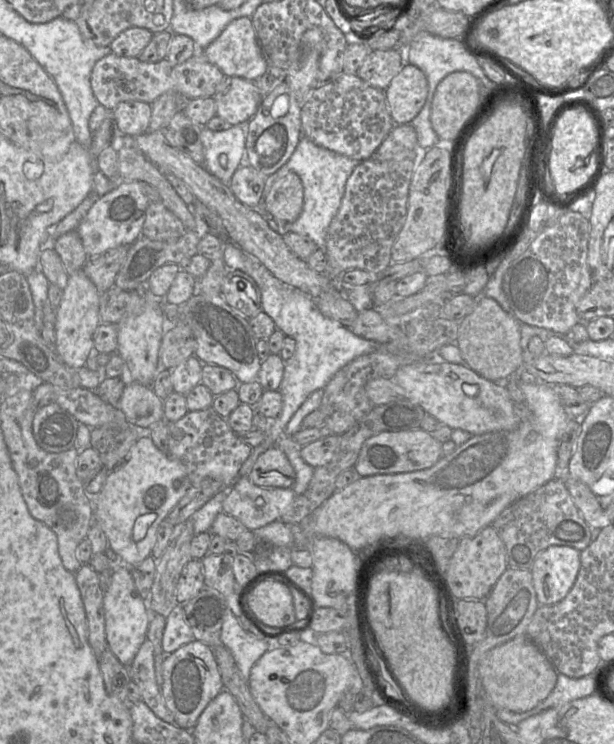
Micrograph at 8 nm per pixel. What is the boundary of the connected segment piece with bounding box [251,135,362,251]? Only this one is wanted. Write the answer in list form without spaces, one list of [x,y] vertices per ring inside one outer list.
[[[303,135],[286,164],[284,164],[275,173],[266,177],[259,205],[257,208],[251,209],[258,211],[263,217],[265,217],[267,214],[263,211],[263,206],[272,185],[278,179],[286,176],[290,172],[296,173],[301,179],[304,189],[303,210],[299,218],[294,222],[286,223],[276,221],[280,226],[278,227],[278,233],[280,235],[284,235],[287,232],[292,232],[307,236],[317,245],[319,249],[325,251],[328,228],[340,208],[345,192],[346,182],[354,169],[361,162],[362,161],[346,157],[318,146]]]

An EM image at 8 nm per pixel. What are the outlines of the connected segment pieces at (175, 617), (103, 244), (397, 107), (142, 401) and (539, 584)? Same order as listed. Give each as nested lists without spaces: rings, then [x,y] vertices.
[[[178,603],[166,618],[162,638],[163,651],[166,654],[171,654],[194,640],[192,629],[187,623],[183,605]]]
[[[136,181],[121,182],[113,190],[97,197],[76,229],[88,257],[96,257],[118,246],[132,245],[141,236],[148,204],[141,184]]]
[[[405,65],[385,89],[385,95],[395,125],[410,123],[426,102],[427,77],[418,67]]]
[[[136,381],[125,385],[118,407],[123,412],[125,420],[139,428],[150,428],[164,419],[164,400],[155,394],[151,385],[144,385]]]
[[[553,545],[536,556],[530,570],[539,605],[553,605],[565,598],[577,579],[580,553],[570,546]]]

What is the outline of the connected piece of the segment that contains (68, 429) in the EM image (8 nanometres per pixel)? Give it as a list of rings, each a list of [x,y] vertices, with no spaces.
[[[51,402],[34,413],[34,438],[47,452],[64,452],[74,448],[79,424],[72,414]]]

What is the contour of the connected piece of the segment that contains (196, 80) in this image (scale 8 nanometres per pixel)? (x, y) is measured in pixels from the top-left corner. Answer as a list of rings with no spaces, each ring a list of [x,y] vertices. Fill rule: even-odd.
[[[110,53],[98,60],[91,72],[92,92],[100,105],[108,111],[121,102],[142,101],[152,104],[166,92],[176,92],[189,100],[213,97],[225,75],[218,67],[208,62],[200,53],[181,64],[172,64],[168,59],[155,63],[146,63],[138,57],[120,57]]]

